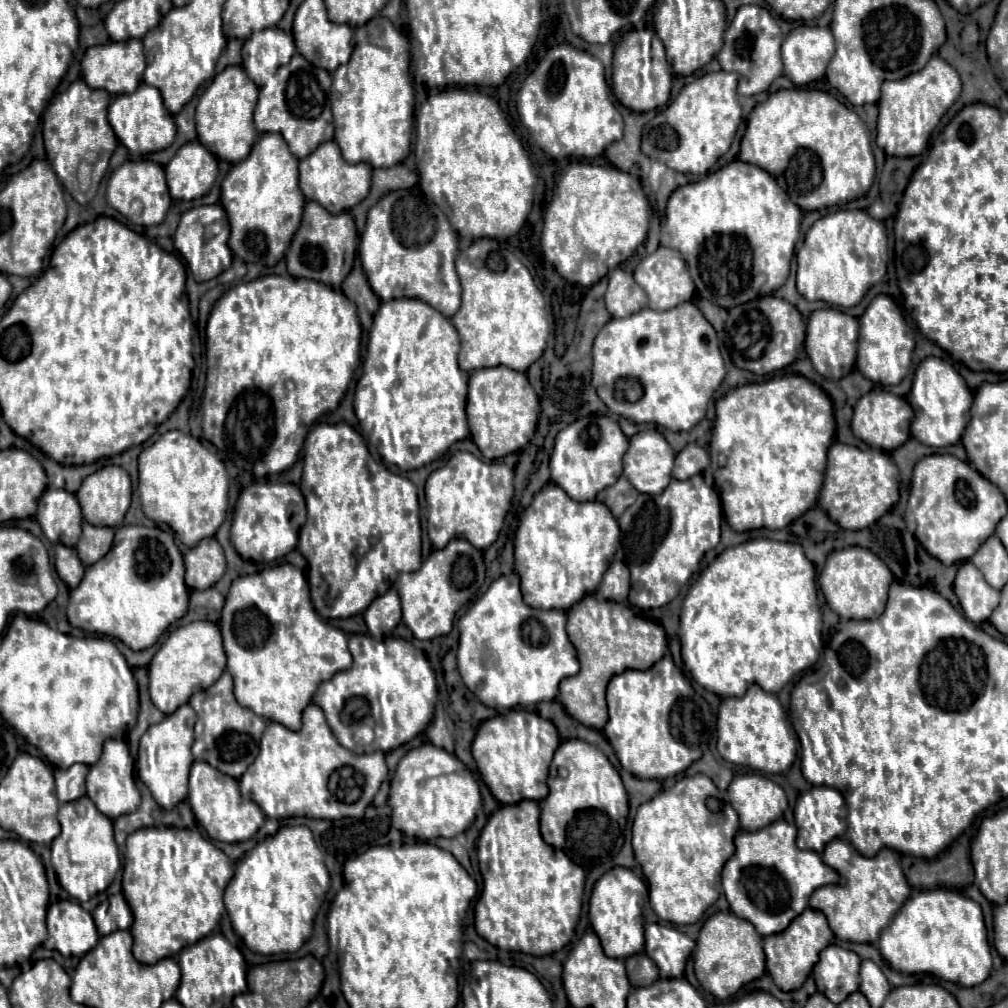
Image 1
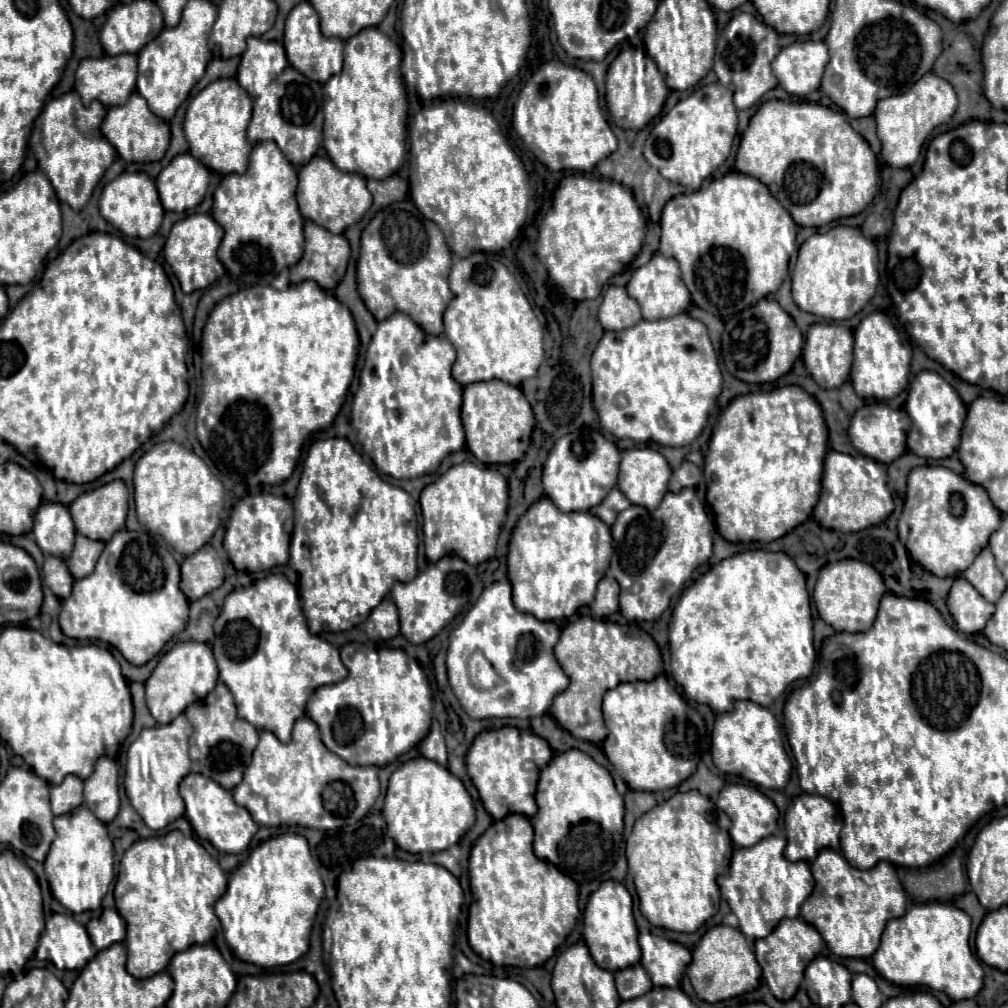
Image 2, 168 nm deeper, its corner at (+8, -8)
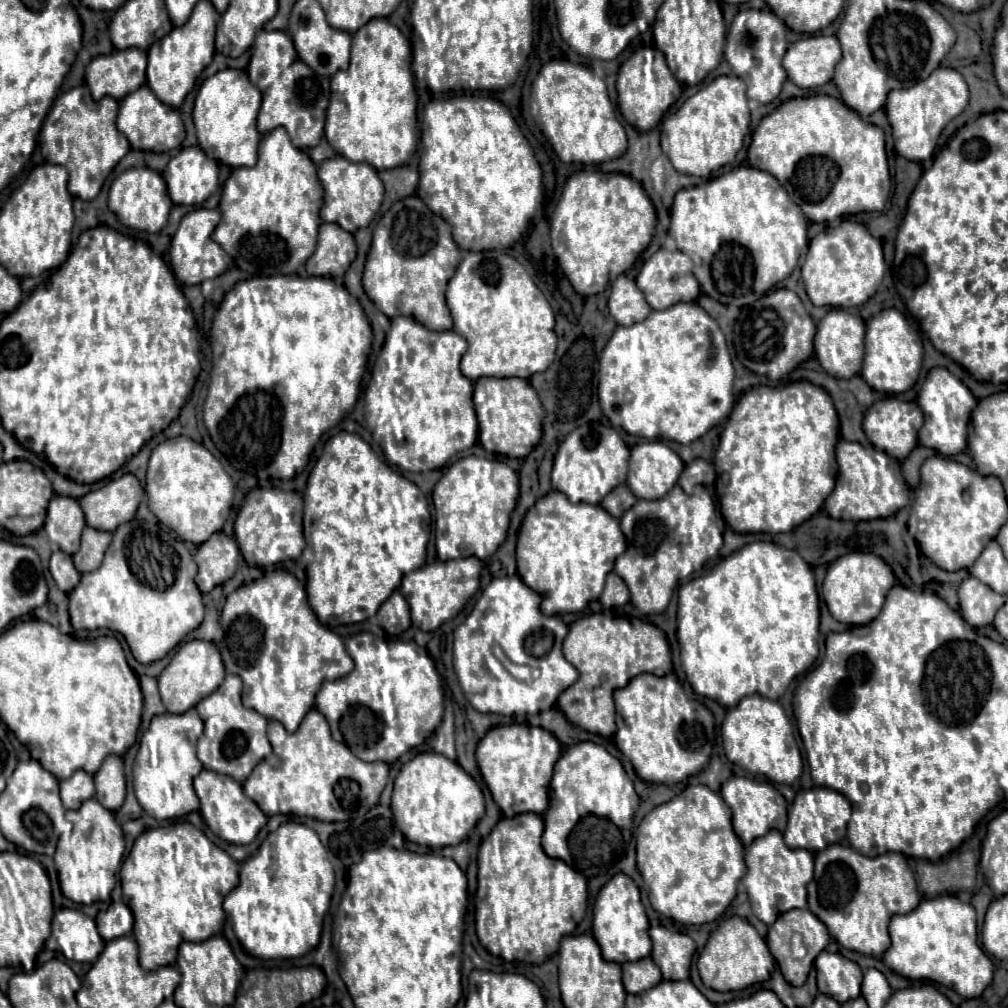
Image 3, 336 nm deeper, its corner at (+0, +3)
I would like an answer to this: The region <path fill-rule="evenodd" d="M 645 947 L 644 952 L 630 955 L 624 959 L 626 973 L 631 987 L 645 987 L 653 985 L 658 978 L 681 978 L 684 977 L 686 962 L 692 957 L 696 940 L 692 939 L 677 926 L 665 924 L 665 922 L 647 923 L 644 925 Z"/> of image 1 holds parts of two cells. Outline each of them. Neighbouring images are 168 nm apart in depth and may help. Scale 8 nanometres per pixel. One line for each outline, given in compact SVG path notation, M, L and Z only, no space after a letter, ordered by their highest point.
M665 922L644 925L644 953L656 963L660 978L684 977L686 962L692 957L696 940L677 926Z
M640 952L630 955L629 958L624 959L624 964L631 987L653 985L653 982L660 978L656 963L649 958L647 953Z

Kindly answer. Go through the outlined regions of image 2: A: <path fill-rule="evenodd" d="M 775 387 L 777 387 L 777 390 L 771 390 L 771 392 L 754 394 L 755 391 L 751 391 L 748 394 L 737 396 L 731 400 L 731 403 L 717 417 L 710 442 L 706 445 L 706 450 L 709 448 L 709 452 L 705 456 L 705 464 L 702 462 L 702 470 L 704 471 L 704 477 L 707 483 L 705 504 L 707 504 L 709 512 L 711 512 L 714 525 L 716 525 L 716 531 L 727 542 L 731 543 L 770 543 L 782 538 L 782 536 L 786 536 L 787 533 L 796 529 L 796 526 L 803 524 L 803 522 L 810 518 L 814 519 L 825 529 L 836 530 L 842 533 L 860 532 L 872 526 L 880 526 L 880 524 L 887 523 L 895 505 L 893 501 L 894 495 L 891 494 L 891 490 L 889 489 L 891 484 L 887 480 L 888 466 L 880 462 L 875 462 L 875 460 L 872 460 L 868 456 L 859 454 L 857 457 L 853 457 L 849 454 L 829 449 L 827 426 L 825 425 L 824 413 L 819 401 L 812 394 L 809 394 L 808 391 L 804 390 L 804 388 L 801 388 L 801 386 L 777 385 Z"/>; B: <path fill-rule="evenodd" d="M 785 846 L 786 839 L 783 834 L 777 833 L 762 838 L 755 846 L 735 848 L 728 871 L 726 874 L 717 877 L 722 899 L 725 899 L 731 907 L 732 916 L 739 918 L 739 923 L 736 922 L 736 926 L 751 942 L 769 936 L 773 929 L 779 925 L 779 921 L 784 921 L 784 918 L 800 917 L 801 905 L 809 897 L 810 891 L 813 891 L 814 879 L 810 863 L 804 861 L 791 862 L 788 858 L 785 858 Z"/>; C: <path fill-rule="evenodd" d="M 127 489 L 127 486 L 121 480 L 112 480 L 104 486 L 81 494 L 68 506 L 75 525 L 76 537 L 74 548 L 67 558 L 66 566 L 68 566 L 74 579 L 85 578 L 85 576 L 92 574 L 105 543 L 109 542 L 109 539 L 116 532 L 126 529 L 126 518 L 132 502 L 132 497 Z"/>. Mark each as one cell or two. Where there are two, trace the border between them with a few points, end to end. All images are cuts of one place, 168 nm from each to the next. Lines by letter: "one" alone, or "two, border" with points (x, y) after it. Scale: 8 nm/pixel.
A: two, border (829, 449), (823, 459), (821, 488), (816, 504), (812, 509), (811, 517)
B: one
C: two, border (76, 533), (90, 537), (104, 543)

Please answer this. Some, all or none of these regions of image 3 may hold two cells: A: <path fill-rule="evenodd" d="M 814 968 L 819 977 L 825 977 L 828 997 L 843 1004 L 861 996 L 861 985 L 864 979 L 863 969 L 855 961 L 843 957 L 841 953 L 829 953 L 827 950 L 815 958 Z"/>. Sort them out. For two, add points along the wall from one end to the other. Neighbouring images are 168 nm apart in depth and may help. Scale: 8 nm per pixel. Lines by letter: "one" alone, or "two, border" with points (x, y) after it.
A: one

